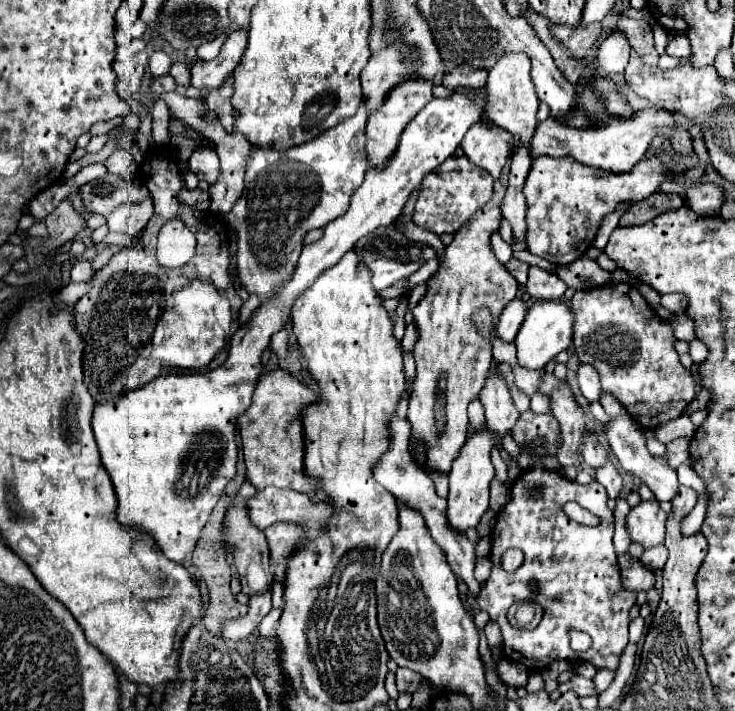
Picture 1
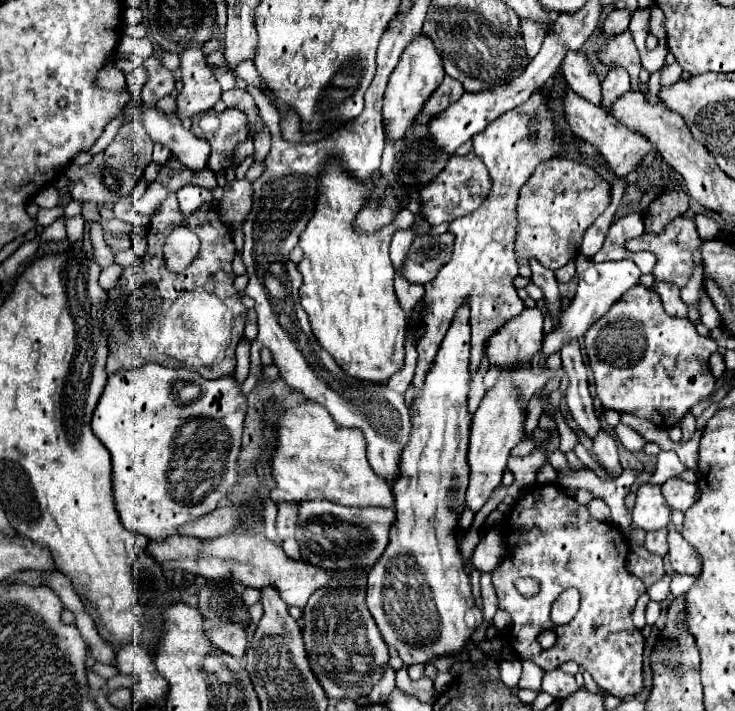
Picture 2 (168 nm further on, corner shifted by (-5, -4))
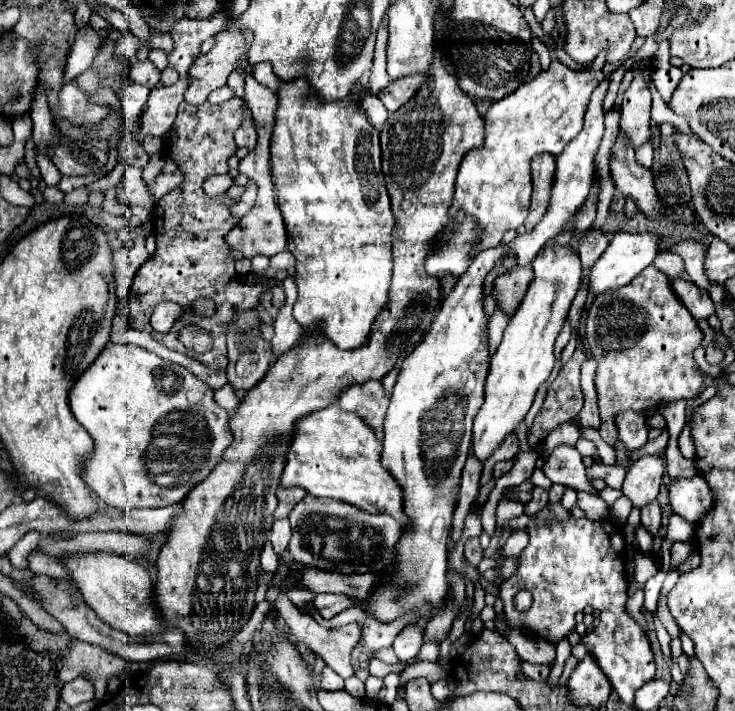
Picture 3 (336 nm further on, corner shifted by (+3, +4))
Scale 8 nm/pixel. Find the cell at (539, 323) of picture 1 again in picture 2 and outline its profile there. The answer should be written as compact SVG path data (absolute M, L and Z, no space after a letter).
M577 256L575 258L575 268L577 268L577 278L579 278L579 288L575 298L571 300L571 304L563 310L563 320L559 320L559 328L553 328L541 344L541 356L547 358L551 354L557 354L559 348L563 348L563 344L571 338L583 338L585 332L589 330L589 326L599 320L631 286L635 286L639 282L639 268L635 266L633 260L617 260L617 262L601 262L595 264L585 256Z

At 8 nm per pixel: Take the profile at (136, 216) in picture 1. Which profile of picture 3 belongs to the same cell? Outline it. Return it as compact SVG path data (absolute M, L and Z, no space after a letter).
M229 174L213 175L208 177L203 183L203 190L208 196L221 196L233 186L233 178Z

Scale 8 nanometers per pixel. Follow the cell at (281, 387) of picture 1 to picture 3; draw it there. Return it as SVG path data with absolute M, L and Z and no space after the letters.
M337 404L297 422L297 434L289 446L281 484L285 488L299 486L313 496L341 500L365 512L389 514L401 526L409 524L403 512L403 492L397 480L381 466L381 438L361 416L341 410Z

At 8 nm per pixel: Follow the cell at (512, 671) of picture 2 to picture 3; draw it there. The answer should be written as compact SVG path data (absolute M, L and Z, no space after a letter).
M521 661L521 668L525 672L525 675L537 682L544 682L547 680L553 665L554 662L549 665L536 665Z

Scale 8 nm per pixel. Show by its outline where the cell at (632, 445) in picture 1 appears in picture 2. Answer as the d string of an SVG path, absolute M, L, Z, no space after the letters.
M669 478L667 482L661 484L661 490L663 490L663 496L667 498L669 506L675 510L681 510L681 512L691 508L691 504L695 504L695 500L699 498L697 484L687 484L681 478Z

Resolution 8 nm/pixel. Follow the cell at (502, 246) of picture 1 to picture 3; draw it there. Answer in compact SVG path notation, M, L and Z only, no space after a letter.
M555 244L541 250L533 260L533 280L517 312L513 314L505 336L491 356L491 368L485 384L485 402L473 422L473 454L485 462L507 434L513 434L529 412L537 390L551 376L555 356L553 344L559 336L571 302L581 286L581 260L569 244Z

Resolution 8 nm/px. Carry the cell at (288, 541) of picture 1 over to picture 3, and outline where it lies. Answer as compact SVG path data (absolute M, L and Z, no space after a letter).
M279 488L279 506L275 510L275 518L287 518L295 504L305 496L307 492L303 492L301 488Z

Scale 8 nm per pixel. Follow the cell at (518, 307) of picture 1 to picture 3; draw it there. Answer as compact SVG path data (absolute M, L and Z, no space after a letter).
M527 264L527 266L513 266L495 280L493 294L499 298L503 312L515 314L519 302L523 300L529 288L531 278L533 278L533 268L531 264Z

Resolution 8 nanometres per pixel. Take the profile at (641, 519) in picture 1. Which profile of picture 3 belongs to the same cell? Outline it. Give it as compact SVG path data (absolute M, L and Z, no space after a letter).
M645 454L635 460L623 482L623 494L631 498L633 506L643 508L645 504L653 502L659 494L661 478L665 472L665 458L663 454Z

